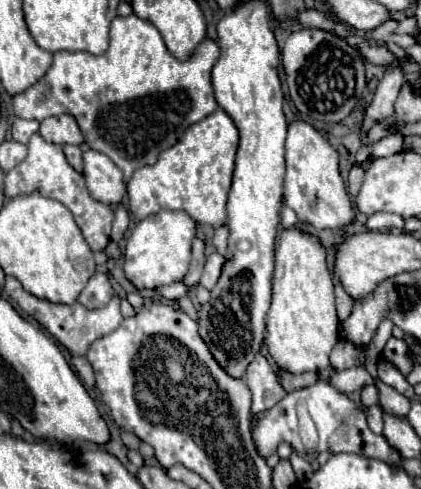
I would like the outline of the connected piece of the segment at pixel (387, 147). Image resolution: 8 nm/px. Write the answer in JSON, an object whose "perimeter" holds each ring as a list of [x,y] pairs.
{"perimeter":[[[394,134],[392,138],[384,138],[384,140],[376,142],[376,146],[362,146],[356,154],[356,162],[362,162],[364,158],[368,158],[368,154],[382,158],[382,156],[398,154],[400,150],[402,150],[402,136]]]}

